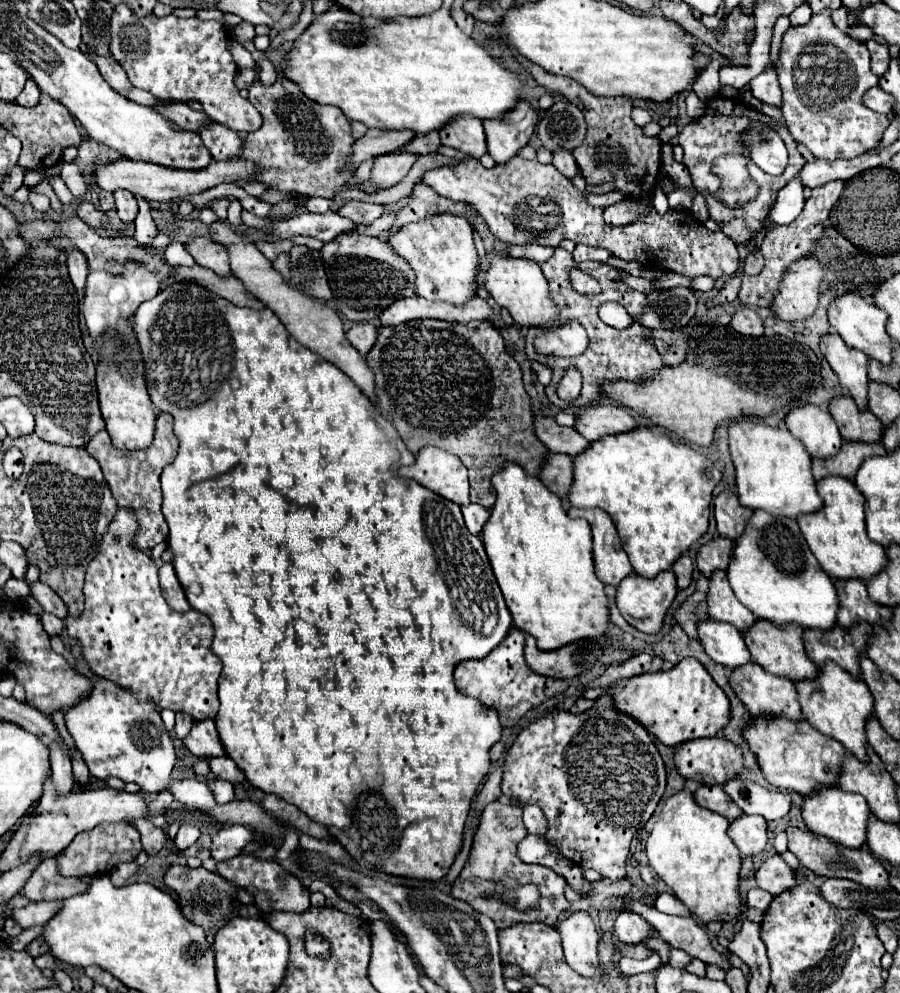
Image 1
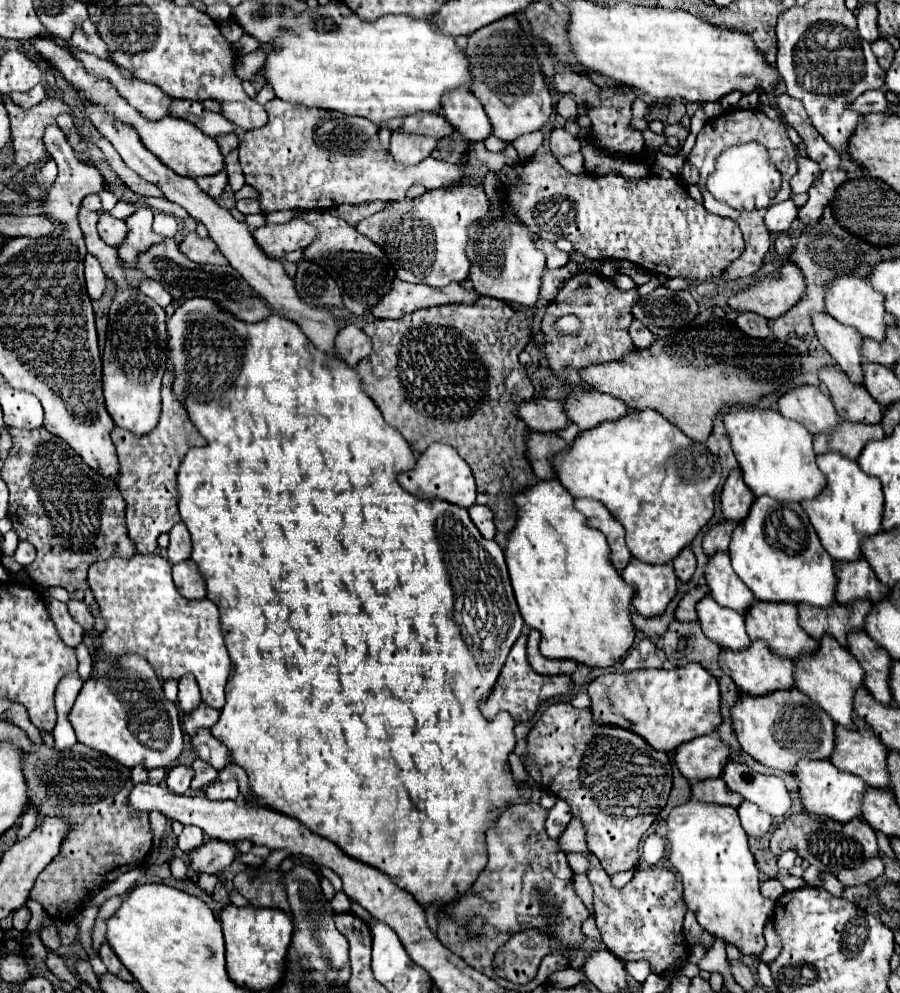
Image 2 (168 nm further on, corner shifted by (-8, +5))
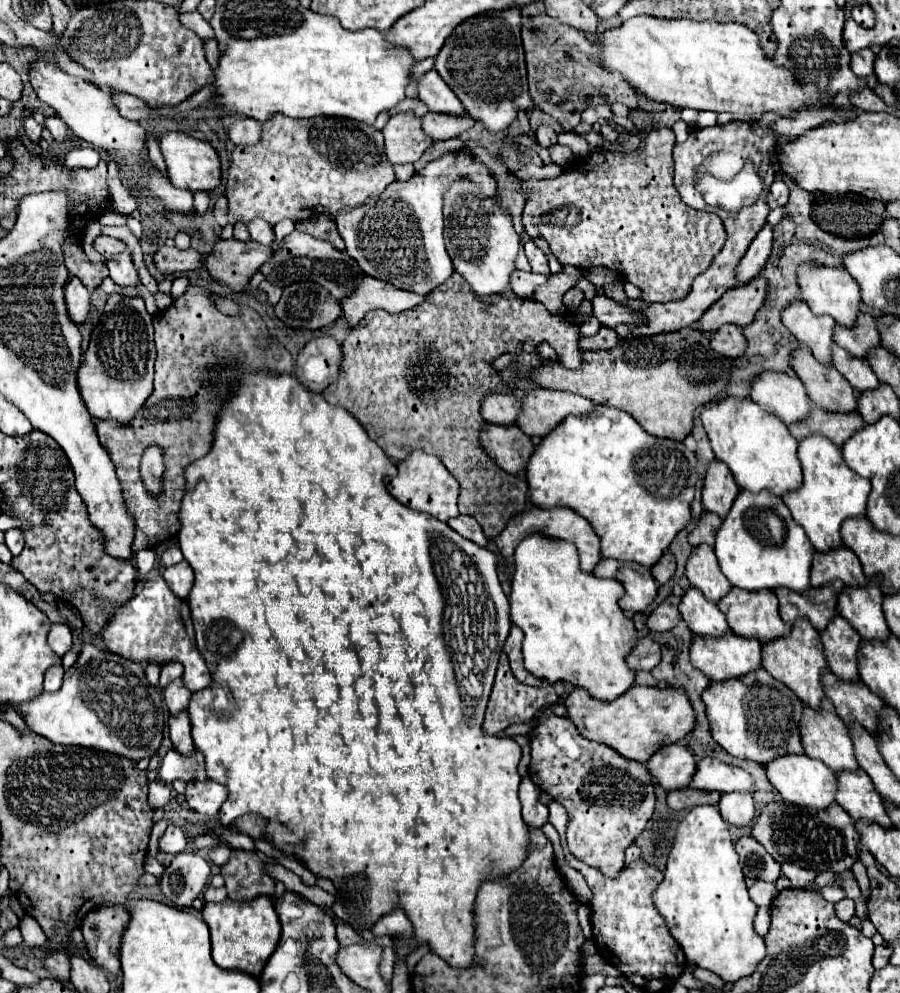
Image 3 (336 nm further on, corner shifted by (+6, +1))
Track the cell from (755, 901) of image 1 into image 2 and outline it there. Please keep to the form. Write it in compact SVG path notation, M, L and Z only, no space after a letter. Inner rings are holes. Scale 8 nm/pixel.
M768 879L768 881L764 881L764 883L762 883L760 891L762 891L762 895L764 895L764 897L768 897L768 899L776 901L776 899L784 893L784 887L780 885L780 881L778 881L778 879Z

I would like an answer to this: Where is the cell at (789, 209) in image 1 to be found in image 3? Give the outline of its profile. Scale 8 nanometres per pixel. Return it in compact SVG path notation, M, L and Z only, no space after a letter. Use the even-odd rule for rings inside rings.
M764 225L764 229L756 235L752 245L748 247L742 263L738 263L738 281L746 285L750 279L758 277L772 253L772 227Z

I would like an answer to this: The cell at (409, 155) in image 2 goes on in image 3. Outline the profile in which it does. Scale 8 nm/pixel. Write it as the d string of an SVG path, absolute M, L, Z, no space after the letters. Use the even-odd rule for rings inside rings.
M414 113L392 115L382 129L386 139L386 155L392 165L416 163L422 153L434 143L420 125L420 117Z

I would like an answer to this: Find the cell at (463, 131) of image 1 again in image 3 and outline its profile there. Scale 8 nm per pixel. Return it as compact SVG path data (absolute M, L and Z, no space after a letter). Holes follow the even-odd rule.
M436 69L426 71L418 79L418 97L428 105L434 113L450 113L450 115L464 115L464 107L454 95L454 91L442 81Z

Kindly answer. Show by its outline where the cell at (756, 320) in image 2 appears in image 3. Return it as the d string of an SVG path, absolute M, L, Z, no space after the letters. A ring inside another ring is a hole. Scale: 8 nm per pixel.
M722 325L712 337L710 337L710 347L718 351L720 355L728 359L742 357L746 351L746 339L742 335L742 329L736 325Z

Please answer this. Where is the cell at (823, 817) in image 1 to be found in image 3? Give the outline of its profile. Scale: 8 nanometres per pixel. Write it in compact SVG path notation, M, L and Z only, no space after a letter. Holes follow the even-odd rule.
M784 755L782 759L772 759L764 765L766 777L772 783L772 787L778 789L782 799L786 803L824 809L834 803L836 795L836 773L830 771L822 761L814 761L808 755Z

